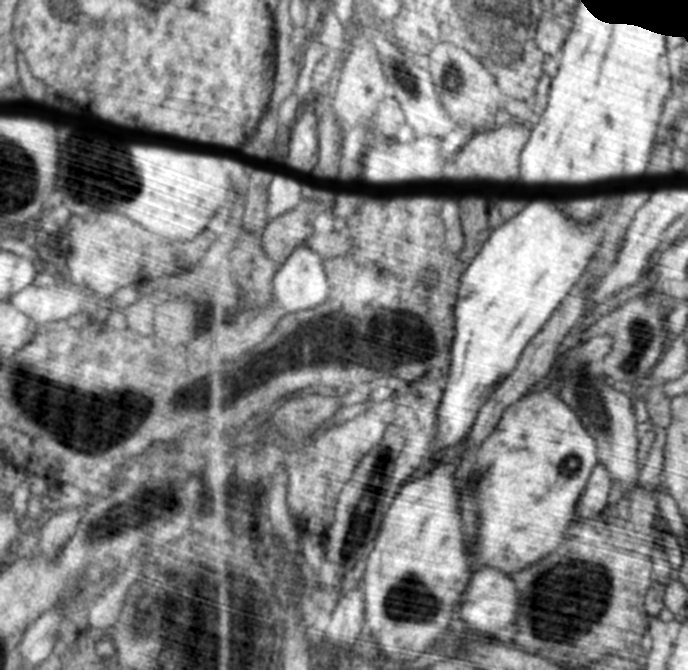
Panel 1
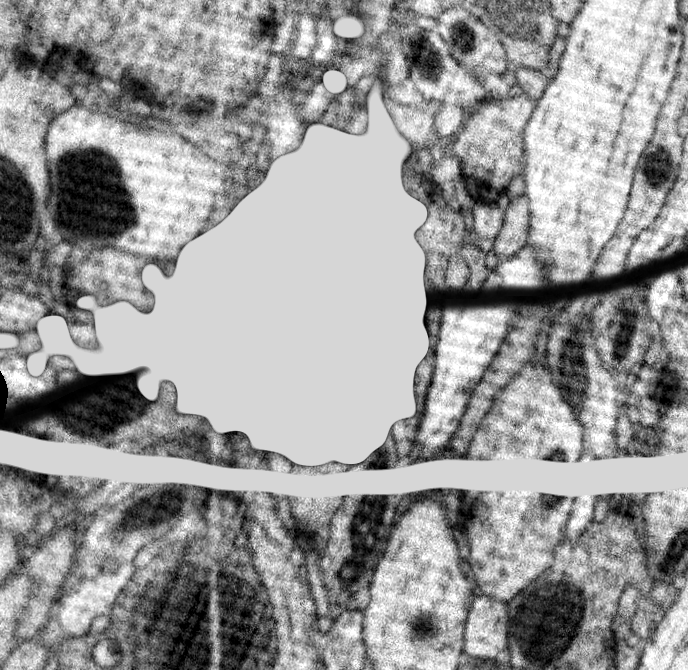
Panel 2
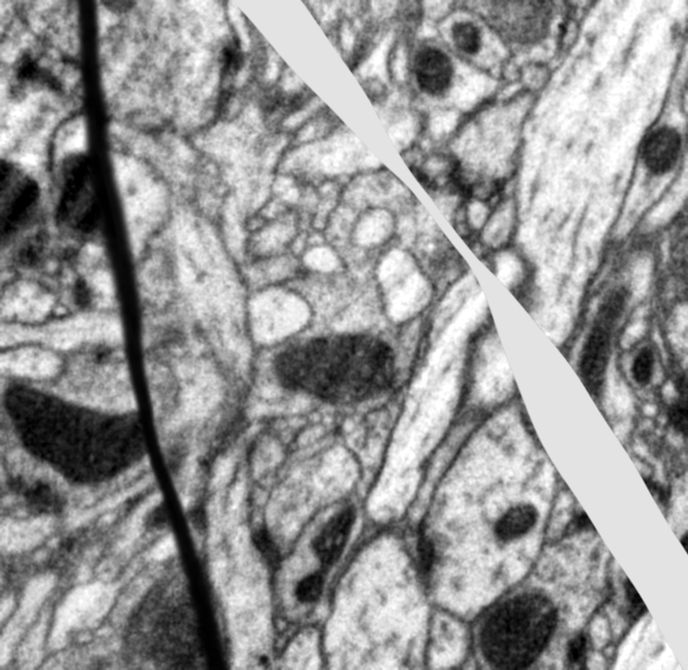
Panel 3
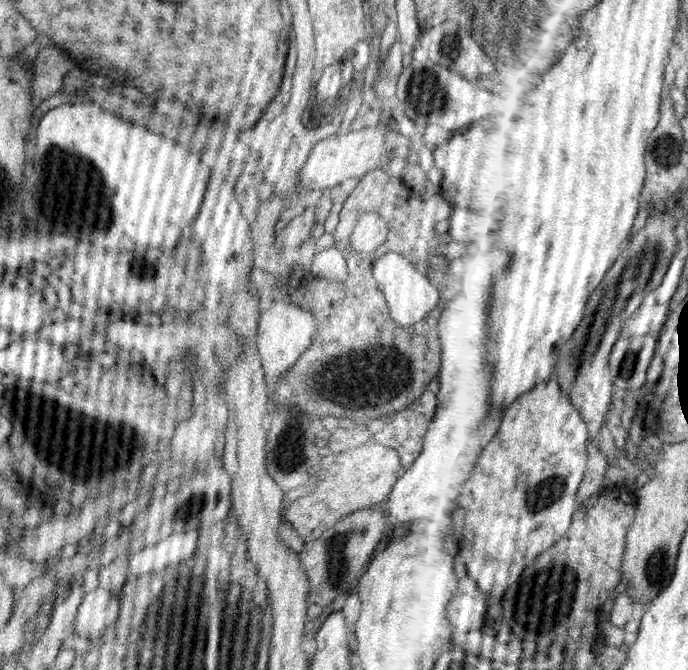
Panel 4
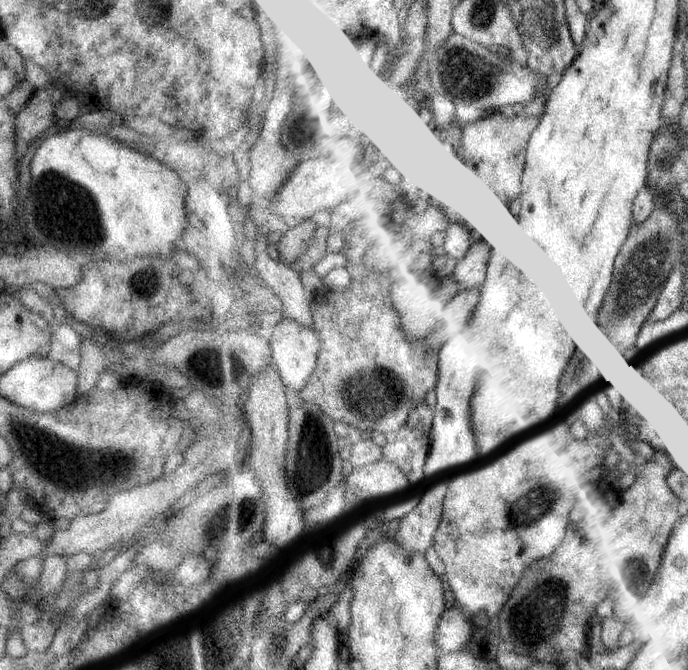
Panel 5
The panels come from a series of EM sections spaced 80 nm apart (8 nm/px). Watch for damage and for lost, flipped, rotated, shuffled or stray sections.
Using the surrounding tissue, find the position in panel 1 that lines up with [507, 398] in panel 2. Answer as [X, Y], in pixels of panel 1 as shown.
[518, 410]

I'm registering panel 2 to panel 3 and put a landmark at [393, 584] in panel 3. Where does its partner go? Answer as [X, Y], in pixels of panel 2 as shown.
[428, 568]

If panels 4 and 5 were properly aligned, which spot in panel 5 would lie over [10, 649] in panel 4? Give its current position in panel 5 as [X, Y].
[15, 656]

